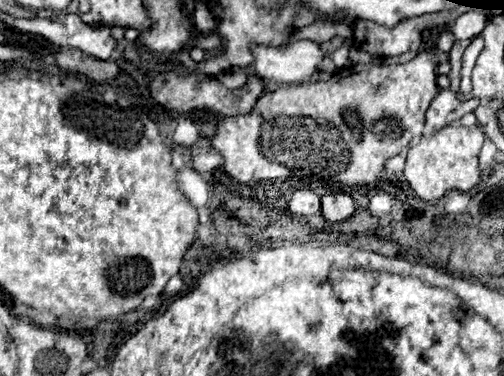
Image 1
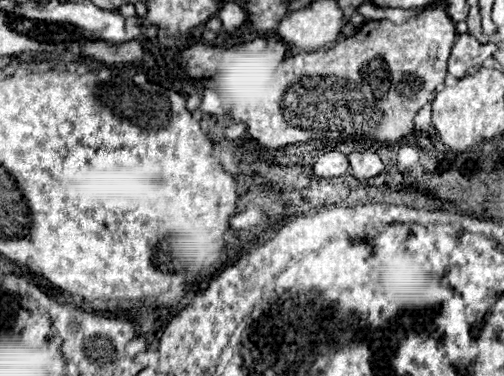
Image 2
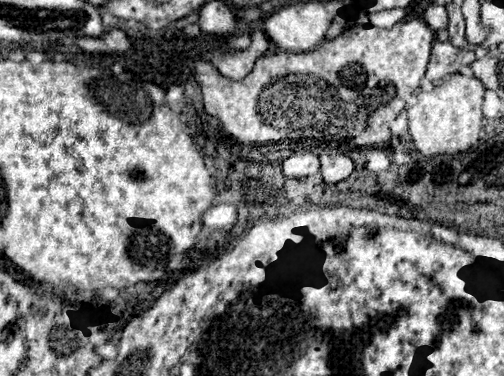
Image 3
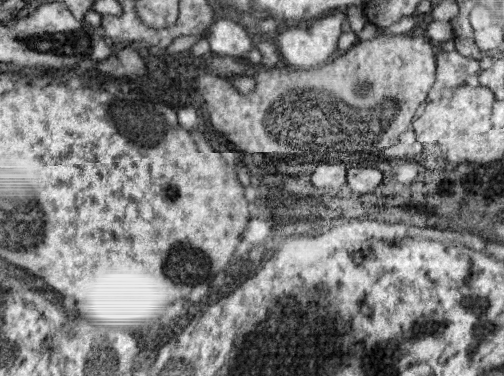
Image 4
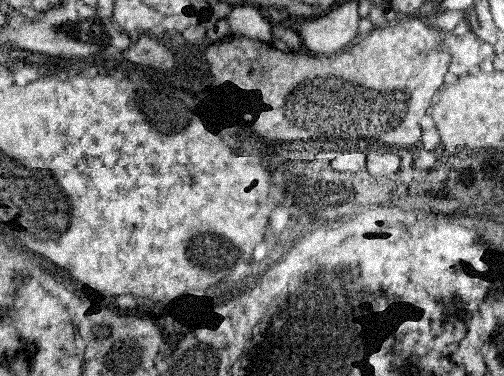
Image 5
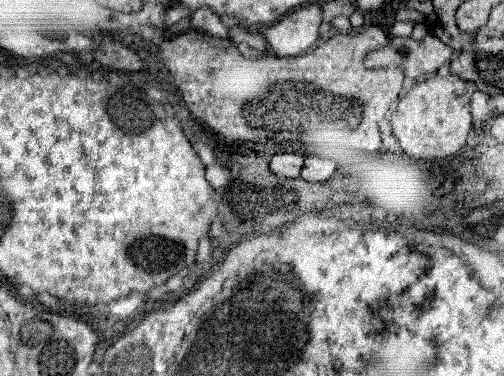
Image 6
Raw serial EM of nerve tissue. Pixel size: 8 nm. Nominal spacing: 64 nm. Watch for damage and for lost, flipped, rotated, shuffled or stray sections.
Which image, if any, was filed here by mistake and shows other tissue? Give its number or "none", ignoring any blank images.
none

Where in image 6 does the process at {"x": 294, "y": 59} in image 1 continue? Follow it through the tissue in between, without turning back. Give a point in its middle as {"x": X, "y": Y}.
{"x": 293, "y": 36}

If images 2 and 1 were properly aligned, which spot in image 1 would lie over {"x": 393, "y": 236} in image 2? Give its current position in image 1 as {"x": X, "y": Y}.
{"x": 356, "y": 281}

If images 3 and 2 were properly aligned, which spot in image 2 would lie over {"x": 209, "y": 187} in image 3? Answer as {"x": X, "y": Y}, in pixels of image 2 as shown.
{"x": 238, "y": 191}

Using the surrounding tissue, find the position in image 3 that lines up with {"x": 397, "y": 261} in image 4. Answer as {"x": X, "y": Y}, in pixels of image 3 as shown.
{"x": 365, "y": 250}

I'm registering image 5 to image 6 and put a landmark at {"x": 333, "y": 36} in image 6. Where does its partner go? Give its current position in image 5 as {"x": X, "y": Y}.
{"x": 373, "y": 33}

